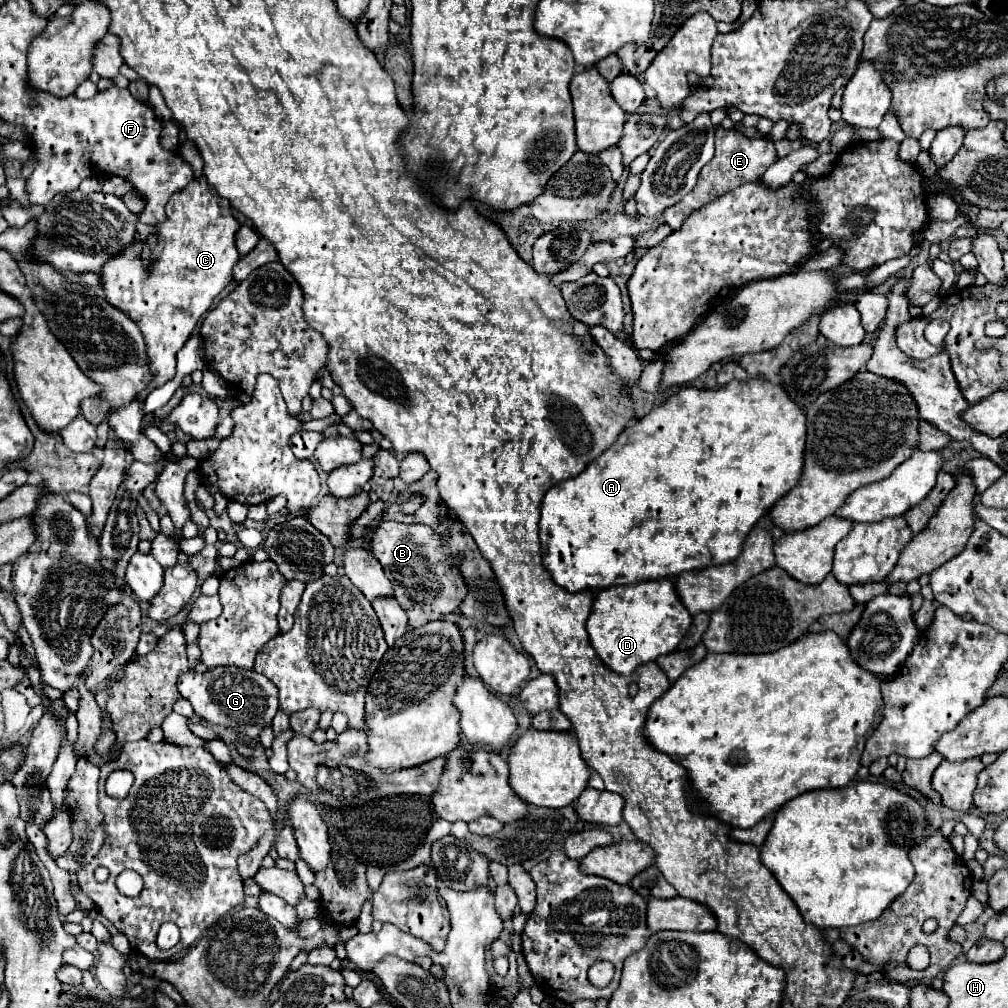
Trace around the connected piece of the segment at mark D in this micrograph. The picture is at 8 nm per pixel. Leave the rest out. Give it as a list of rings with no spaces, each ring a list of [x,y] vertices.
[[[661,578],[599,590],[587,620],[587,632],[603,664],[617,674],[633,674],[639,664],[653,662],[661,654],[673,652],[691,624],[693,616],[683,606],[675,584],[669,578]]]

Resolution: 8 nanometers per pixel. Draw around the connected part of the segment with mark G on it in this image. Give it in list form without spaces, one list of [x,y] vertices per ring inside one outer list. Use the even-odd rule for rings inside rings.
[[[221,666],[207,670],[205,674],[197,674],[189,670],[179,676],[179,694],[191,702],[197,716],[213,726],[221,726],[239,734],[249,742],[259,740],[265,726],[271,726],[277,714],[277,690],[275,686],[263,678],[263,674],[255,674],[253,670],[235,670],[235,666]]]

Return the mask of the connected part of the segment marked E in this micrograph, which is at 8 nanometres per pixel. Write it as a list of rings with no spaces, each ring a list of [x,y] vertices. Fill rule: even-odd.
[[[717,126],[717,136],[715,136],[715,156],[709,164],[703,166],[695,188],[675,206],[669,206],[665,210],[665,222],[671,226],[671,230],[679,230],[679,226],[683,224],[683,220],[689,216],[689,212],[699,210],[701,206],[709,204],[711,200],[723,196],[725,192],[735,190],[737,186],[751,182],[751,180],[759,180],[763,170],[767,170],[773,162],[777,162],[777,150],[775,144],[769,138],[747,138],[737,130],[725,130],[721,126]]]

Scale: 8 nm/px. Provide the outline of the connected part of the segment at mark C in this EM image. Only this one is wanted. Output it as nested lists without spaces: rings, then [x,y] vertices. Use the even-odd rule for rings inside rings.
[[[203,176],[171,196],[165,210],[167,222],[159,226],[157,246],[151,248],[151,272],[147,274],[143,266],[135,264],[143,248],[133,246],[125,250],[125,254],[119,254],[115,262],[107,262],[101,274],[107,302],[127,312],[127,316],[137,322],[147,342],[147,356],[155,378],[145,394],[139,394],[139,400],[143,400],[151,388],[163,386],[175,376],[177,352],[189,340],[213,300],[233,282],[233,266],[241,258],[235,246],[241,224],[235,220],[229,202],[221,198]]]

